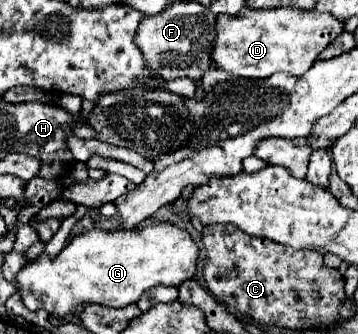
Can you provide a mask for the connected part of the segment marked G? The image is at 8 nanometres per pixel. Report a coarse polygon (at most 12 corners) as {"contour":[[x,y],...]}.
{"contour":[[174,224],[100,230],[18,274],[24,304],[56,318],[136,304],[196,272]]}

